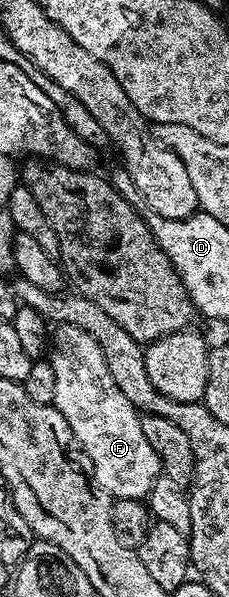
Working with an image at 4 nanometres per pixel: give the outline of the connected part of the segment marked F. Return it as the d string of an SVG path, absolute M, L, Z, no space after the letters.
M59 323L50 334L50 361L54 368L55 391L52 405L62 416L66 416L66 424L70 424L70 432L74 432L76 445L83 450L86 457L92 461L91 477L97 486L106 493L117 498L147 499L152 491L152 485L161 477L160 461L154 448L142 436L140 411L122 396L122 388L114 384L114 378L106 368L106 356L102 356L102 348L90 332L78 328L74 324Z

